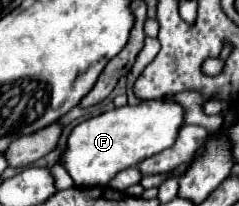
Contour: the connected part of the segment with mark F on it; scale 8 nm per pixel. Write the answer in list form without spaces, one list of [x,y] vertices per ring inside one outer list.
[[[151,99],[139,105],[125,105],[79,123],[71,131],[61,159],[77,187],[107,185],[119,171],[135,167],[143,159],[169,149],[183,125],[185,109],[175,101]]]

